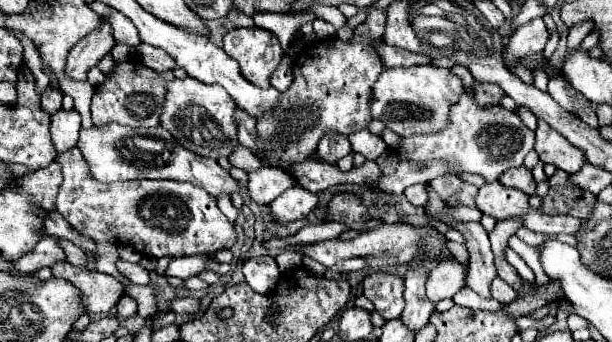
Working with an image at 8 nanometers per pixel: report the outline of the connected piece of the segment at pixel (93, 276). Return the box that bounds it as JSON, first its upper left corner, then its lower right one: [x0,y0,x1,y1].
[52,262,124,314]

